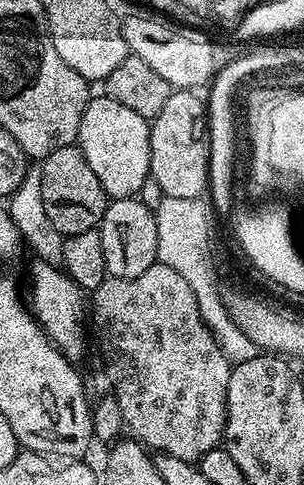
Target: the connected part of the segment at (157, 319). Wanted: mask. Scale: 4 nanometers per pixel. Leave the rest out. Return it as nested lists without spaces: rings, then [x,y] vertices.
[[[155,263],[144,271],[144,275],[136,275],[136,279],[120,279],[107,275],[104,283],[100,287],[92,290],[92,325],[98,328],[98,345],[102,348],[102,361],[106,364],[106,373],[110,376],[112,395],[120,403],[120,411],[126,420],[125,428],[130,429],[135,438],[145,445],[147,450],[155,454],[167,453],[176,455],[176,459],[197,462],[208,451],[219,448],[223,444],[226,436],[226,400],[228,399],[228,379],[232,362],[224,355],[222,348],[218,346],[218,340],[214,337],[214,332],[206,326],[204,319],[200,315],[200,307],[196,303],[196,295],[192,295],[192,287],[184,283],[184,275],[177,271],[172,271],[172,267]]]

